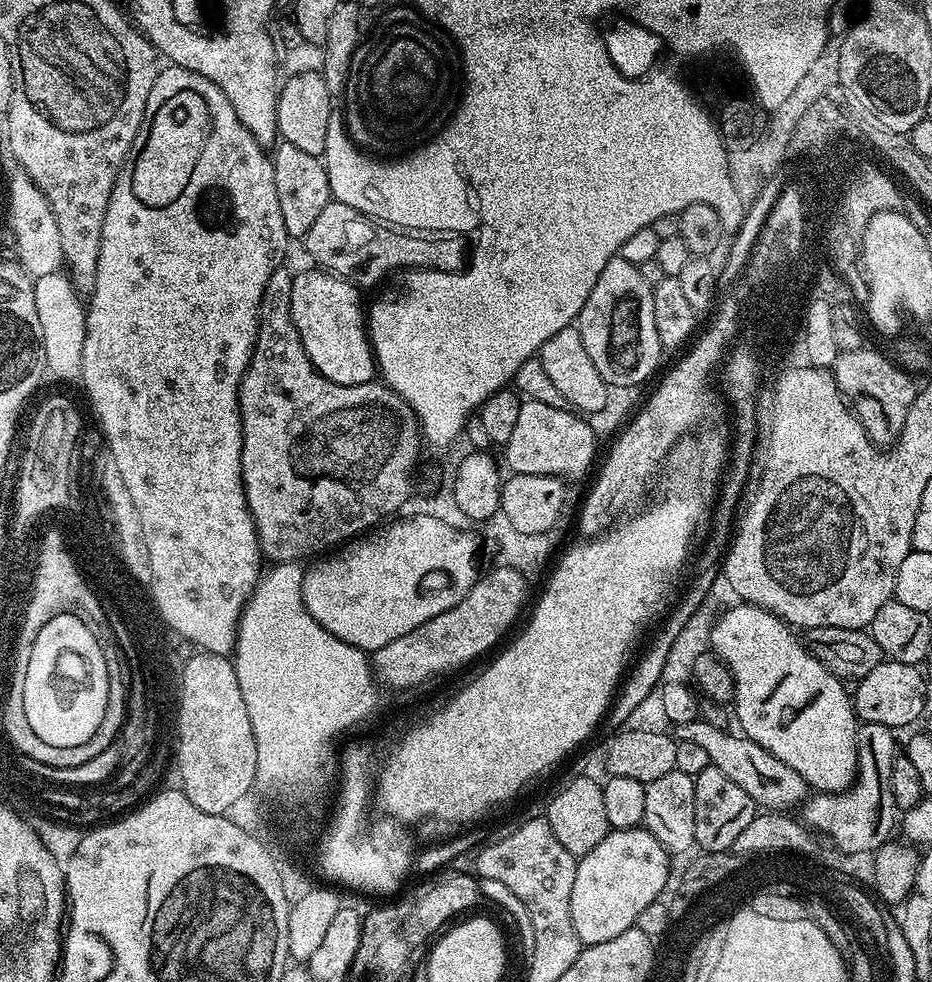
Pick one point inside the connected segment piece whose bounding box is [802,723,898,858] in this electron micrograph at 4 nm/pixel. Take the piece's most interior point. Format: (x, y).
(860, 819)

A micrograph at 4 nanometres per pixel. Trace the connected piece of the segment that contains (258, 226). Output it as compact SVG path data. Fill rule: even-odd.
M175 66L164 67L157 71L150 98L146 98L142 126L120 167L106 206L94 290L86 300L85 342L79 379L84 382L87 403L92 404L102 417L102 428L109 434L111 467L124 472L128 492L132 492L132 500L136 500L136 508L140 508L140 517L136 520L144 520L144 536L148 536L148 544L144 548L152 548L146 557L146 568L156 568L156 592L152 597L158 601L158 610L174 625L181 641L189 640L197 644L197 649L228 656L231 648L235 649L238 644L236 629L240 626L240 615L262 579L262 553L242 482L240 383L252 357L252 349L256 347L266 282L270 282L270 274L285 263L284 251L288 248L290 237L286 222L282 222L282 206L278 206L278 186L274 186L274 166L269 153L248 133L246 126L238 122L238 114L234 114L230 98L226 98L226 94L222 94L210 78L202 78L202 74Z

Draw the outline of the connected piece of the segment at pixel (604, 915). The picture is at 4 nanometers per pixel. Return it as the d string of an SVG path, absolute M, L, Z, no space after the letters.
M643 826L638 828L618 828L609 831L608 836L602 838L602 842L598 842L598 846L594 846L594 850L590 850L584 856L579 857L576 862L576 873L574 874L574 890L570 894L570 914L574 918L574 930L578 930L581 945L587 946L598 942L610 942L610 938L618 938L618 934L622 934L622 930L633 927L642 910L646 906L650 906L651 903L659 901L661 893L666 888L670 877L668 860L670 860L670 854L660 845L658 838L654 838L654 834L650 834L648 829Z

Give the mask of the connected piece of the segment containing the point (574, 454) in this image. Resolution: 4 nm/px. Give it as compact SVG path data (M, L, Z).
M524 400L510 442L502 448L511 471L567 478L569 481L578 479L596 456L596 432L584 420L587 419L583 415L568 408L555 409L545 403Z

